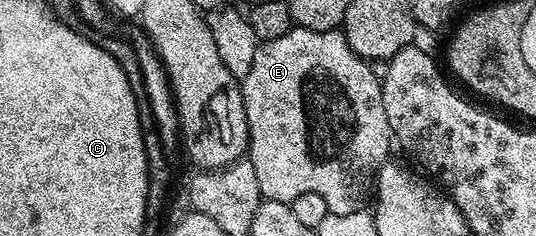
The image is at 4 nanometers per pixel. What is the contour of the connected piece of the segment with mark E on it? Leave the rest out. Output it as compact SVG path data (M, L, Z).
M295 25L284 36L276 40L268 40L259 45L256 52L256 60L252 60L252 68L246 78L241 79L242 99L244 100L244 112L248 120L248 132L250 144L248 147L248 160L252 168L256 168L256 180L260 184L260 192L263 199L268 202L291 202L296 196L304 196L304 192L316 192L324 196L324 204L328 204L330 213L343 214L344 212L356 212L367 205L366 197L371 197L376 186L378 169L386 165L391 157L392 135L388 116L384 116L384 100L382 99L382 84L379 75L374 75L375 67L365 58L361 58L348 44L345 33L337 30L309 30L303 26Z

